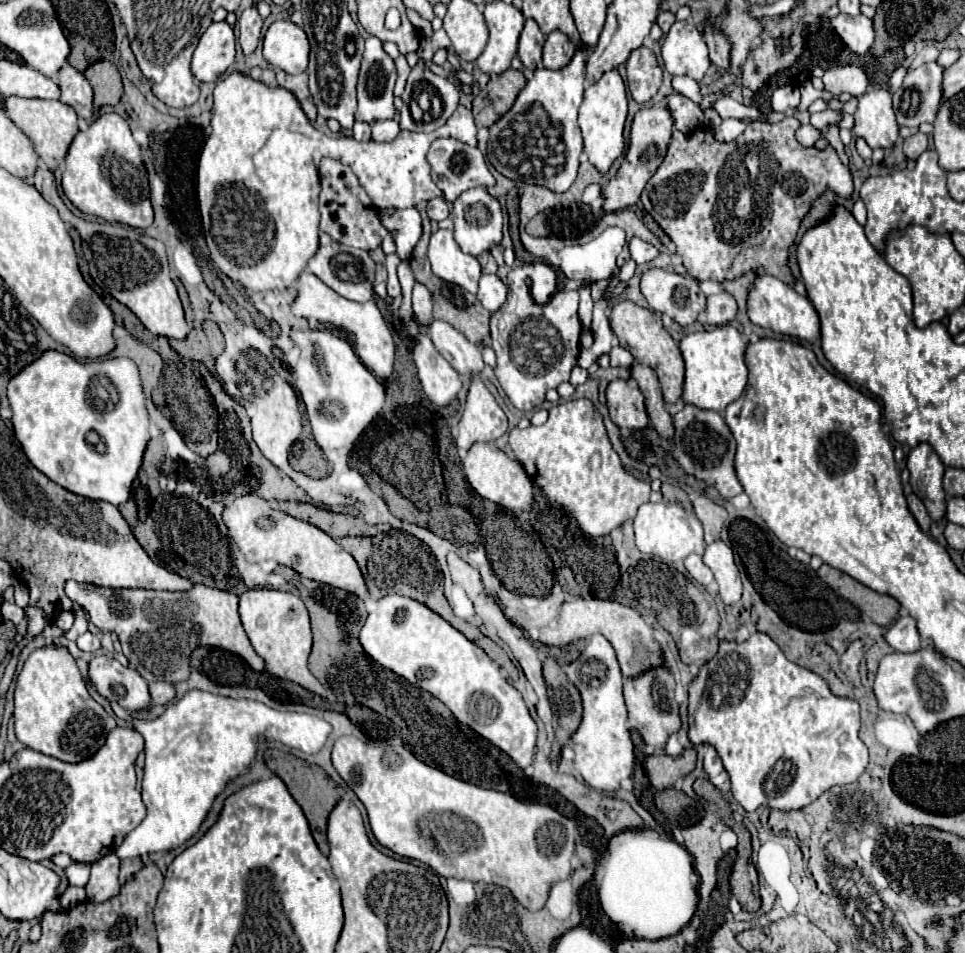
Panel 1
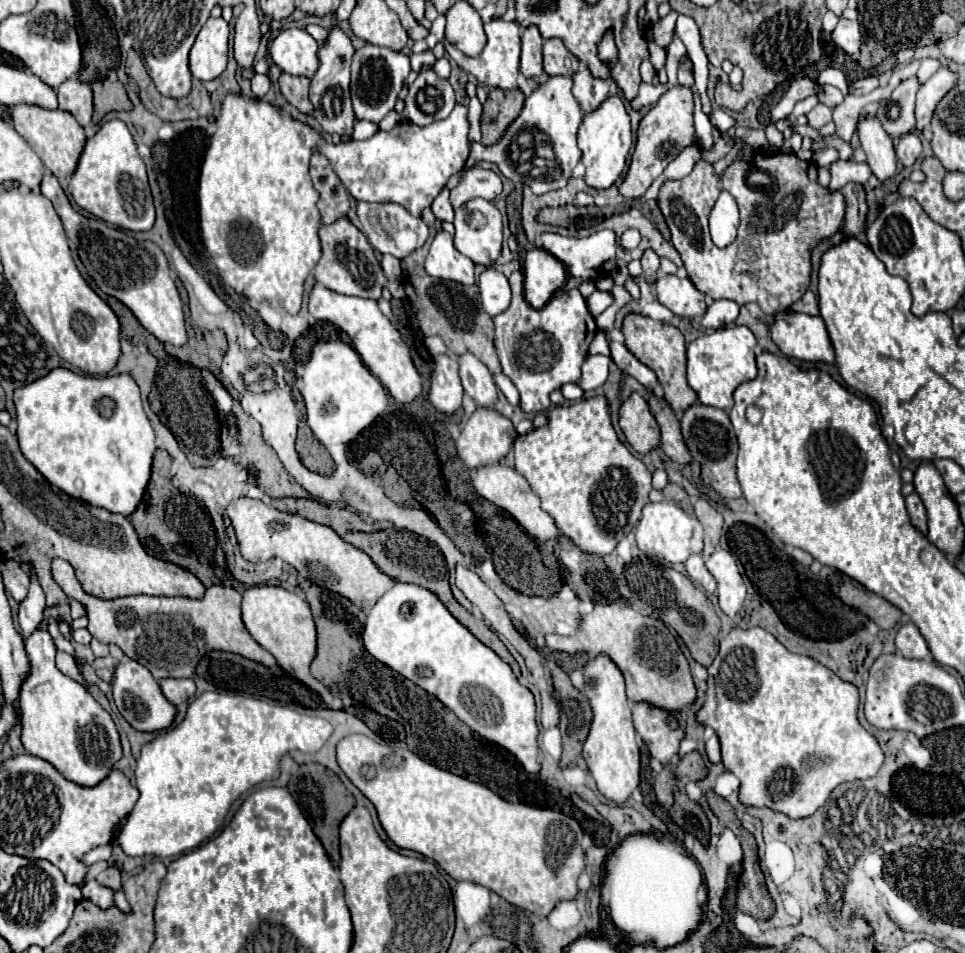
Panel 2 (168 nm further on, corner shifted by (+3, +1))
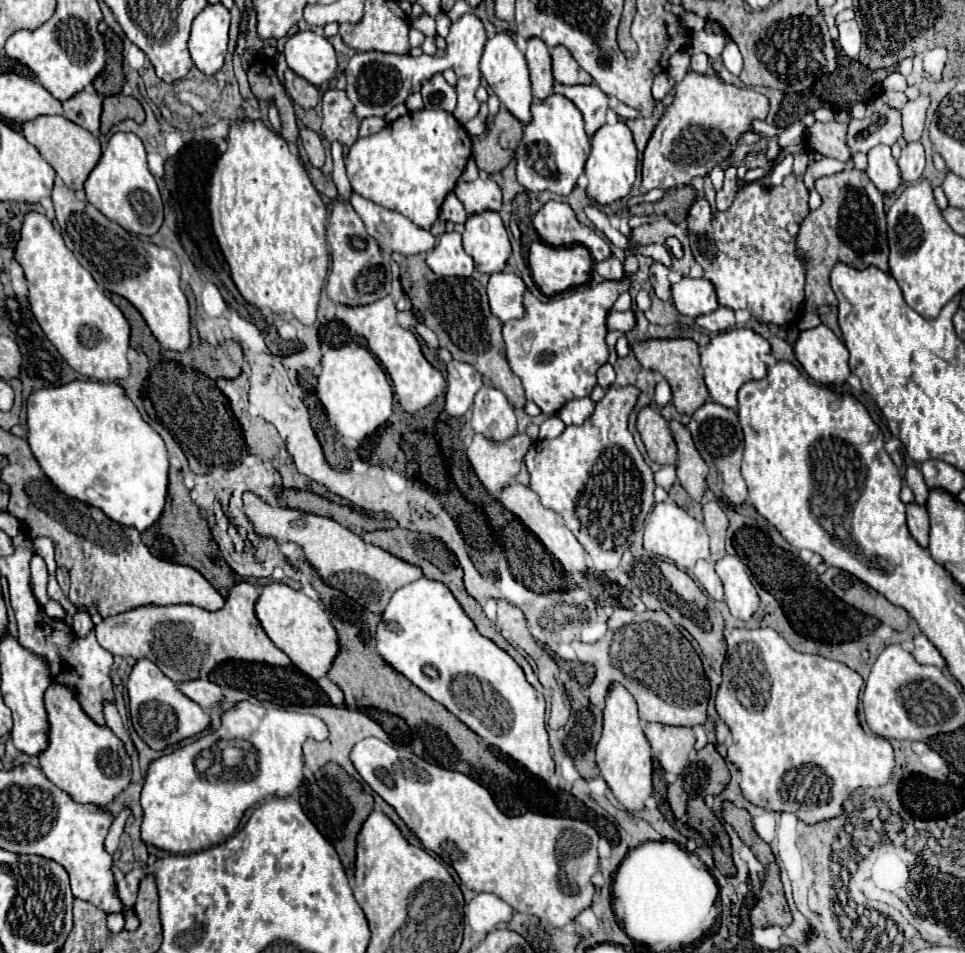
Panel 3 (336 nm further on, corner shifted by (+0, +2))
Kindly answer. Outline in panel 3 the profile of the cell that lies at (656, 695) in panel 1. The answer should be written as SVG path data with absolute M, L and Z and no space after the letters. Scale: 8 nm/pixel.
M643 723L643 731L651 743L653 757L661 763L667 773L679 775L689 765L689 753L695 747L693 729Z

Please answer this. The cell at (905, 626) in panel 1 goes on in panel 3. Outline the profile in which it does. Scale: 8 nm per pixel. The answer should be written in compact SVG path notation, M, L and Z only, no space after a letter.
M917 635L915 637L915 649L913 649L913 657L923 663L923 665L935 665L939 669L943 669L947 663L943 659L943 655L939 653L939 649L925 637L925 635Z

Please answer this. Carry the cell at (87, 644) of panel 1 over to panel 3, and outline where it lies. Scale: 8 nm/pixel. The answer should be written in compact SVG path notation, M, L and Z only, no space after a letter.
M77 605L77 613L73 615L73 629L75 629L75 633L79 637L85 637L91 627L93 627L93 621L91 621L89 611L83 605Z

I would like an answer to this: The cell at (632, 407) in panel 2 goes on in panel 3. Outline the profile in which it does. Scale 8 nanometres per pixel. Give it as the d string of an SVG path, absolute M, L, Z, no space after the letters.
M645 407L637 417L637 429L645 443L649 457L659 465L673 465L677 461L677 445L669 423L651 407Z

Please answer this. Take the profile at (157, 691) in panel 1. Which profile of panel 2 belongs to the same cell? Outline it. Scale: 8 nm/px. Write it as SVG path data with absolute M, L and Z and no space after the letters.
M164 678L158 682L160 684L160 690L162 694L166 696L168 702L172 704L180 704L180 702L186 702L190 698L194 698L196 694L196 686L194 682L188 678L188 680L176 680L176 678Z

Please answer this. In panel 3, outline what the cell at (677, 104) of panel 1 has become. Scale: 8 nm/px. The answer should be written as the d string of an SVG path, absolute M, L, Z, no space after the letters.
M695 53L691 55L691 69L697 73L707 73L709 67L709 57L705 53Z

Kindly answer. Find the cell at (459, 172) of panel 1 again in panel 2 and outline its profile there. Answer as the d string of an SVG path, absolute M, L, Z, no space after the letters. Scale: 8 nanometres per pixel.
M470 166L462 172L458 186L450 190L450 202L454 208L458 208L476 196L484 200L494 200L500 196L500 192L502 182L494 172L480 166Z

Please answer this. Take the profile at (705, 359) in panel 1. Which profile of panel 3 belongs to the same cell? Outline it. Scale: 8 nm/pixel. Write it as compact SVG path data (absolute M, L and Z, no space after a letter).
M733 329L729 333L721 333L713 337L705 349L701 351L701 365L705 371L705 385L713 397L713 401L737 409L737 391L743 383L753 379L763 379L767 375L765 357L771 355L771 343L751 329Z

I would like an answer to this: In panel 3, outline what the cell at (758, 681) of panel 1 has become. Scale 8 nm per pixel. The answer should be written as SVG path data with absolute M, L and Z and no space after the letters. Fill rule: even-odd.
M761 627L761 629L733 629L731 633L727 633L727 659L723 665L723 683L719 687L717 693L717 713L719 717L729 725L731 729L731 745L727 751L727 759L735 765L739 765L741 771L741 793L743 797L767 811L789 811L789 813L797 813L795 817L801 819L807 825L815 825L833 817L839 817L843 813L843 803L849 799L849 795L855 789L861 787L881 787L889 781L893 769L895 769L895 757L893 757L893 747L887 739L879 739L877 735L867 735L863 731L863 727L857 721L857 699L859 699L859 691L863 685L863 679L857 671L849 669L847 665L839 663L839 661L829 661L821 655L805 655L795 651L777 631L769 629L769 627ZM767 641L767 643L765 643ZM791 771L791 781L785 781L785 775Z

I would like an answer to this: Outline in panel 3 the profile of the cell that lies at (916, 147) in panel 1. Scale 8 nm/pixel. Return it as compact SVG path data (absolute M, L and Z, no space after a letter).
M921 143L905 145L897 163L899 163L899 169L901 169L901 179L905 183L915 183L917 179L921 179L921 173L923 173L923 167L925 167L923 145Z

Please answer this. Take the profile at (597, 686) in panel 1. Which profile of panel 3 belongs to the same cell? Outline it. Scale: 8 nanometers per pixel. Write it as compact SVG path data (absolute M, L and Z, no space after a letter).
M613 685L603 711L603 735L597 745L597 765L601 777L611 787L617 801L627 811L641 811L645 801L653 795L653 761L651 747L637 721L637 705L627 689Z

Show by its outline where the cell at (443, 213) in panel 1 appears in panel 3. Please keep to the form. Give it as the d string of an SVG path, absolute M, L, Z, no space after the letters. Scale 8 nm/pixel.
M449 193L447 199L445 199L445 203L443 203L441 219L443 221L453 221L453 223L465 223L467 221L465 207L463 207L463 203L453 193Z

